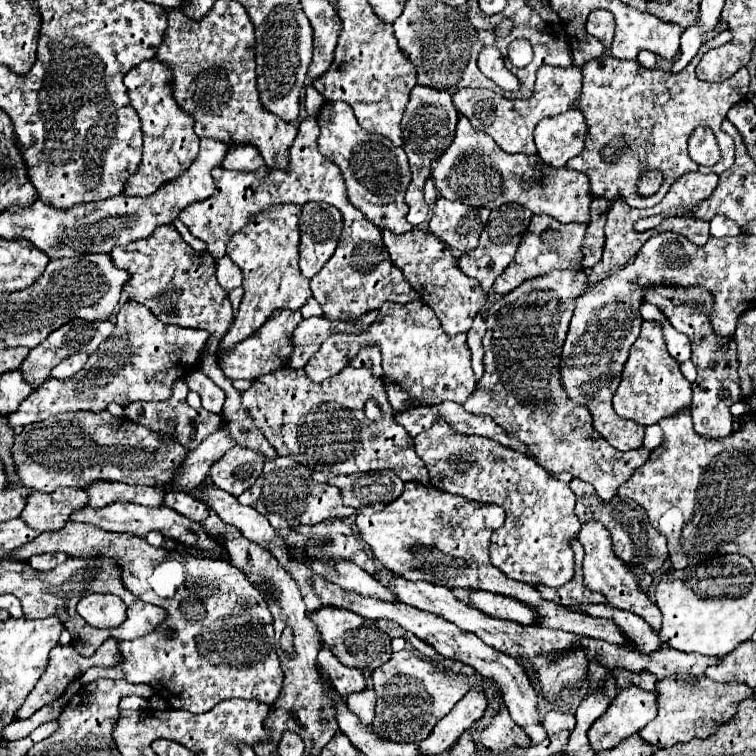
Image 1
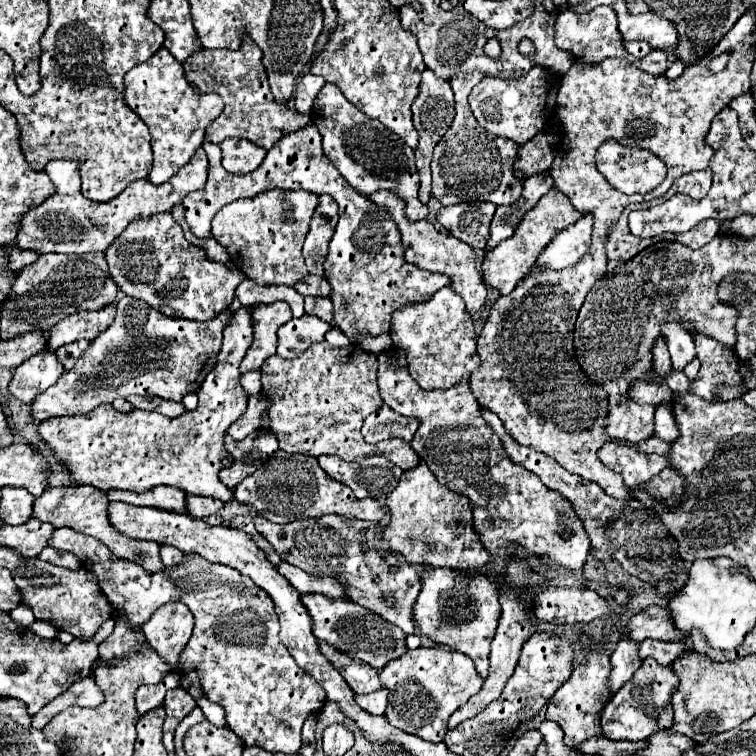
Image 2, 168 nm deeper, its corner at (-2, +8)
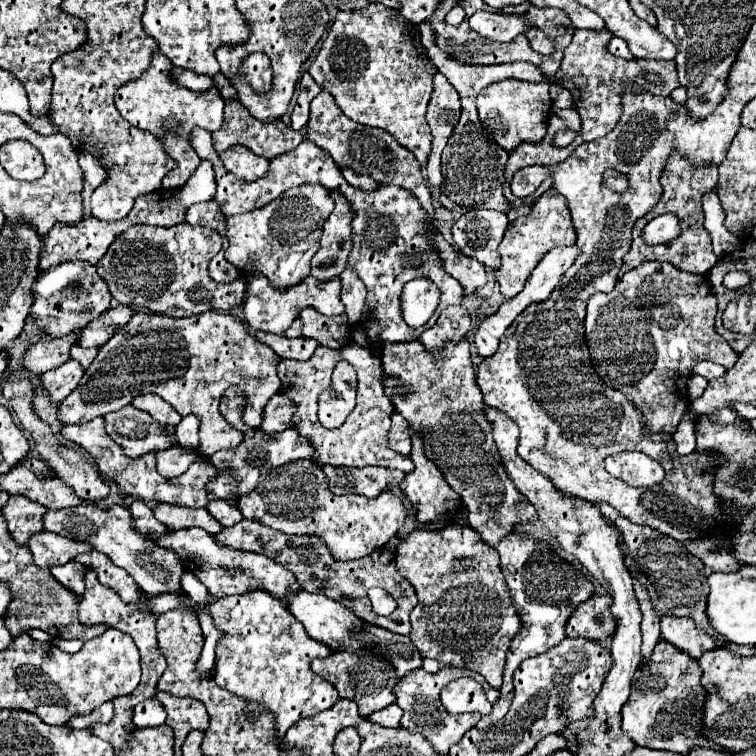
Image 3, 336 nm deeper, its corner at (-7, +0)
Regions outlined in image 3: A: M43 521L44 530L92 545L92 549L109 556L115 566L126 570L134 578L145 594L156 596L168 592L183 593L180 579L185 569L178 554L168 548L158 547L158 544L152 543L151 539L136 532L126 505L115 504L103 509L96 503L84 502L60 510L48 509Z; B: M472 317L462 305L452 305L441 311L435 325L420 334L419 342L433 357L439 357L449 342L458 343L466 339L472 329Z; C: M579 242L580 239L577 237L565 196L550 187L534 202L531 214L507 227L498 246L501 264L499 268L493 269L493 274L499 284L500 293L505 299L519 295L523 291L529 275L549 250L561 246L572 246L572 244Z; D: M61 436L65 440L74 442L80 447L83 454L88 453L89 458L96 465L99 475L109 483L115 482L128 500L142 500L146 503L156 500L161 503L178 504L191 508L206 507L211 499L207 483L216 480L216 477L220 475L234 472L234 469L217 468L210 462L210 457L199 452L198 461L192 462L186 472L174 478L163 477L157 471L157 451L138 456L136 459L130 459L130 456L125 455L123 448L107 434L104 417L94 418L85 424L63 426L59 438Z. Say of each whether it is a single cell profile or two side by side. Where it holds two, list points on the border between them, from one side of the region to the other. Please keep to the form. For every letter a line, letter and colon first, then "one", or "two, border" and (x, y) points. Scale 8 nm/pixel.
A: one
B: one
C: one
D: one

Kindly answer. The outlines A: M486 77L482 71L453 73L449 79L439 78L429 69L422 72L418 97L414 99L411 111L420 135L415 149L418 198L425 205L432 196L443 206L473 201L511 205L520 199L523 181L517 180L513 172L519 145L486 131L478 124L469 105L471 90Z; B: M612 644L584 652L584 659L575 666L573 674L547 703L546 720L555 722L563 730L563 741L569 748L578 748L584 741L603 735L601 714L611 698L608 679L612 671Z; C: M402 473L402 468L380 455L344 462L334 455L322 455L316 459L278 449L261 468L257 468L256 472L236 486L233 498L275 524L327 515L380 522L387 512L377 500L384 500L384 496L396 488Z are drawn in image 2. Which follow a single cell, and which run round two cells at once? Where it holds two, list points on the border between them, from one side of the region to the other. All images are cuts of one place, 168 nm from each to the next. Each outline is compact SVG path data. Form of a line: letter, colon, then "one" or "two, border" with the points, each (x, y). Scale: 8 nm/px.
A: two, border (449, 79), (454, 96), (454, 115), (449, 128), (433, 147), (430, 162), (433, 195)
B: one
C: two, border (318, 459), (318, 465), (330, 477), (347, 485), (358, 498), (372, 497), (376, 501)

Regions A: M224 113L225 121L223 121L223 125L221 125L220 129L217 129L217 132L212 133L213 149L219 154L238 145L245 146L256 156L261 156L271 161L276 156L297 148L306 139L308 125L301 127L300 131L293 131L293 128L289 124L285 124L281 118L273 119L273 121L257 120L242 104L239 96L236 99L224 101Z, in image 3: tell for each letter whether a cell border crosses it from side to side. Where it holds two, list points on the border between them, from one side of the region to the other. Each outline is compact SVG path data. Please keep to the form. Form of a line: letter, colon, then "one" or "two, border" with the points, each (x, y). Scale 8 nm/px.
A: one

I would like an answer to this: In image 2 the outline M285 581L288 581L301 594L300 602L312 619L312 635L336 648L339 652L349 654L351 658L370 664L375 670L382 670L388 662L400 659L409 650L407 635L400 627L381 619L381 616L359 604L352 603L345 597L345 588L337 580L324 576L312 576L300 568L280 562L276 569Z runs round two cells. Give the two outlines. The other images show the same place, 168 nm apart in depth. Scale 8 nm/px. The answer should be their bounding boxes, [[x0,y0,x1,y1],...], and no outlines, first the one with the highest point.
[[276,562,345,598],[300,593,409,670]]

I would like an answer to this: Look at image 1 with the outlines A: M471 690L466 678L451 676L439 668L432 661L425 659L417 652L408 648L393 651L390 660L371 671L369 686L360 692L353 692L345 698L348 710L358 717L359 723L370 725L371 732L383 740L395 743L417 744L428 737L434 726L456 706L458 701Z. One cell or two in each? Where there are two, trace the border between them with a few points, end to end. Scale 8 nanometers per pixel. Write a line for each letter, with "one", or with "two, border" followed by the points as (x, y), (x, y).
A: two, border (369, 684), (375, 695), (374, 715), (370, 720), (370, 724)

